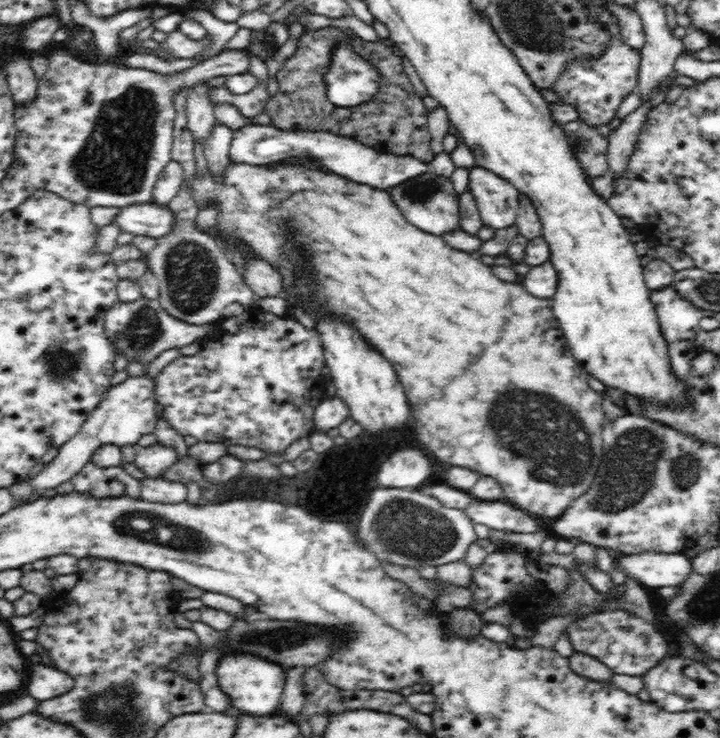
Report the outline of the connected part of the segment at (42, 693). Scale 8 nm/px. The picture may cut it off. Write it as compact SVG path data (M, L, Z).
M31 663L26 675L26 694L37 701L59 697L74 686L74 679L69 674L44 663Z

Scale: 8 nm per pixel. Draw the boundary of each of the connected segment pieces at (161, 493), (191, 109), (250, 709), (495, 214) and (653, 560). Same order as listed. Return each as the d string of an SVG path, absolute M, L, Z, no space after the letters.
M146 477L140 484L140 498L148 502L176 504L186 501L188 488L184 483L170 481L164 477Z
M200 83L188 90L186 96L187 127L193 142L203 143L216 126L214 105L209 99L209 86Z
M226 653L216 662L215 673L220 689L232 699L232 706L242 715L266 717L266 714L268 716L281 713L280 694L286 682L284 666L264 659L260 655Z
M475 166L469 169L468 190L484 225L500 230L515 224L521 192L510 181Z
M684 552L618 554L615 560L626 578L632 578L655 591L665 586L678 587L692 572L692 561Z

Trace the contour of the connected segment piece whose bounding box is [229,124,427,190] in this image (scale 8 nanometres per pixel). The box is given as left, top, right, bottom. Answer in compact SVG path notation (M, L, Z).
M250 124L233 131L229 157L231 162L250 165L267 165L286 160L290 156L308 157L326 166L330 172L360 184L374 188L390 188L409 178L426 173L426 163L410 154L398 156L366 146L354 139L326 131L293 131L276 128L272 125Z

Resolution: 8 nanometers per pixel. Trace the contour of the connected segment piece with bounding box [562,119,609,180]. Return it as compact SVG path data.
M580 119L563 124L562 127L586 176L592 177L593 180L597 176L608 174L608 141L598 133L596 127L590 127Z

